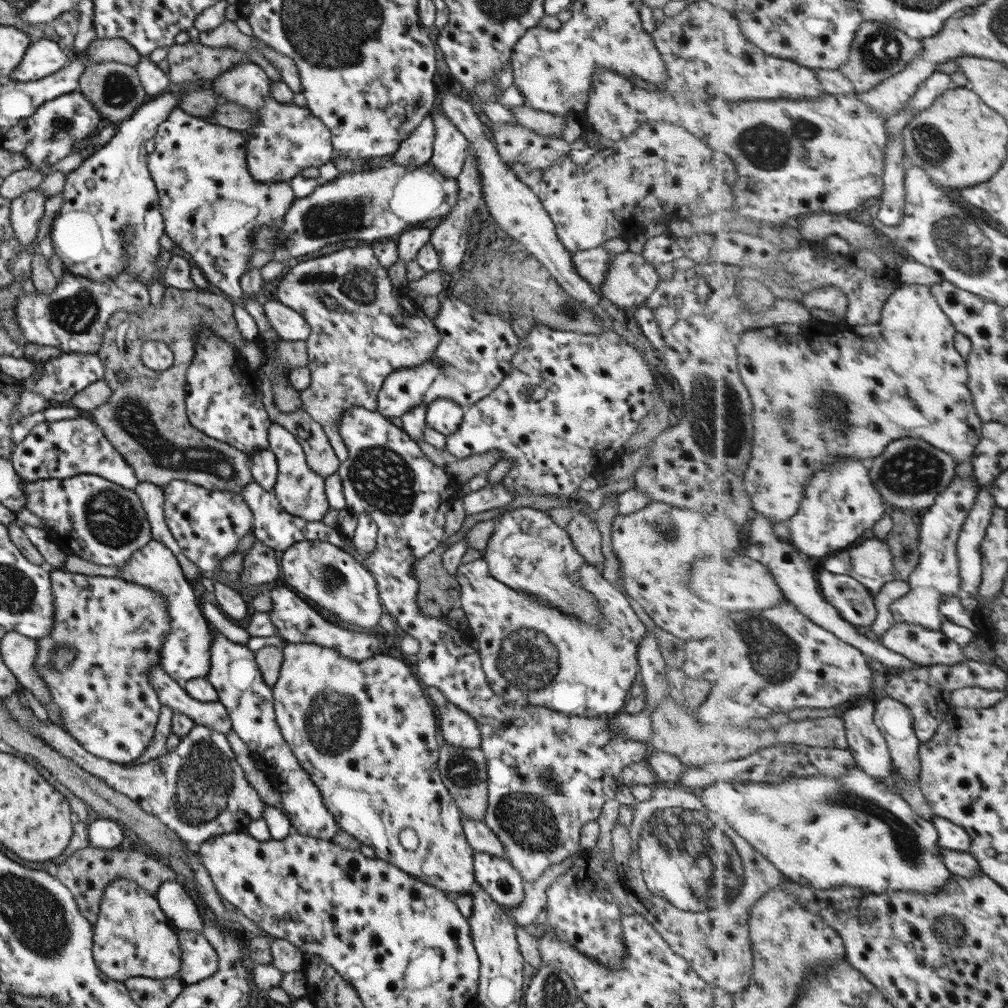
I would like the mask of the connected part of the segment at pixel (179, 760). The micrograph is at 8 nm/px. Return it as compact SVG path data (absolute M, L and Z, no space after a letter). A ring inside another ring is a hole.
M16 692L2 698L2 703L24 729L34 731L60 756L70 758L90 774L104 779L115 791L134 800L142 810L156 817L190 846L197 847L220 834L244 833L247 824L262 819L266 803L246 779L226 735L208 725L195 724L188 735L180 739L175 750L164 751L151 762L126 767L86 751L68 731L51 721L42 724L30 707L21 706Z

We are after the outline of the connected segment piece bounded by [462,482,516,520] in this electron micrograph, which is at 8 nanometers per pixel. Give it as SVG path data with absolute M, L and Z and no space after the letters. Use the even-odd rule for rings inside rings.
M503 482L495 487L487 485L477 492L470 491L462 500L466 509L466 518L472 520L476 514L480 514L492 509L499 509L507 505L516 495L508 493L507 487Z

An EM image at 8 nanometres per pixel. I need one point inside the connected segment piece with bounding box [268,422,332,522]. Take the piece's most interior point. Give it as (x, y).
(301, 492)

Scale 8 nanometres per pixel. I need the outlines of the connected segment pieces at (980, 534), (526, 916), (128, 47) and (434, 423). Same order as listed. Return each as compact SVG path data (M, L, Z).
M993 484L982 488L975 509L963 528L959 541L959 558L962 568L963 596L977 598L983 585L984 565L982 546L988 536L993 513L1000 504L991 494Z
M574 855L566 860L550 866L538 880L524 880L524 902L518 908L507 910L508 916L518 925L535 924L542 920L547 905L546 889L560 877L568 867L572 867Z
M112 38L111 40L96 40L84 52L84 55L92 62L120 62L128 66L136 67L141 56L136 52L132 44L124 38Z
M438 398L427 406L427 426L443 434L445 437L454 434L462 422L465 409L452 400Z

